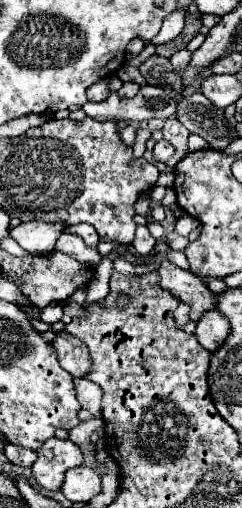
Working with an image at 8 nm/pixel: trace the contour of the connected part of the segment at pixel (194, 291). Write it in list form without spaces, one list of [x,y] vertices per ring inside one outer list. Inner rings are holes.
[[[164,259],[158,267],[158,275],[162,289],[168,289],[180,301],[192,303],[192,311],[190,311],[192,321],[198,321],[204,311],[216,307],[216,295],[210,293],[210,289],[190,271],[180,269],[168,259]]]

